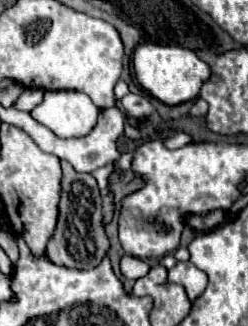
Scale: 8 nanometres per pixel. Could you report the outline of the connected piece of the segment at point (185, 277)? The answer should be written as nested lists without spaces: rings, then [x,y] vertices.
[[[177,261],[177,265],[167,273],[167,281],[183,285],[189,301],[193,303],[207,287],[207,273],[197,269],[191,261]]]

